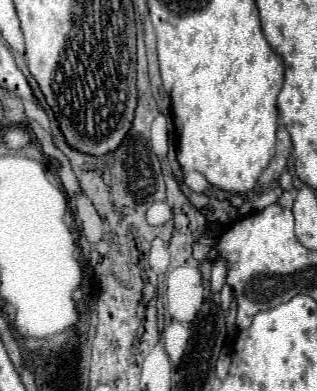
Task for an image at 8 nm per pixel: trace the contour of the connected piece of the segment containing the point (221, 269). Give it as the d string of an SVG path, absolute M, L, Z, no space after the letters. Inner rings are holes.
M217 260L213 264L213 272L211 272L211 290L213 292L219 292L223 288L223 284L225 284L225 266L227 264L223 260Z

